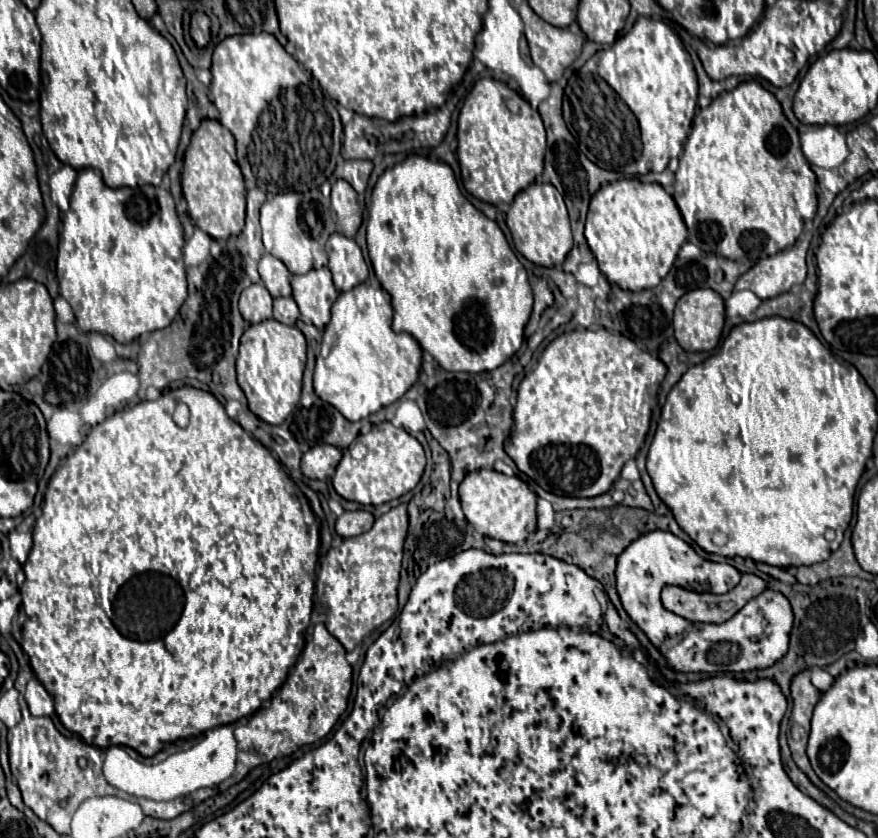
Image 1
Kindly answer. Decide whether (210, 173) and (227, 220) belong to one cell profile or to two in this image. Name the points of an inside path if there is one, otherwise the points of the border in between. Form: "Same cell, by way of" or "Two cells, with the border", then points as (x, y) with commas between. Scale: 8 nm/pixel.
Same cell, by way of (231, 202)

